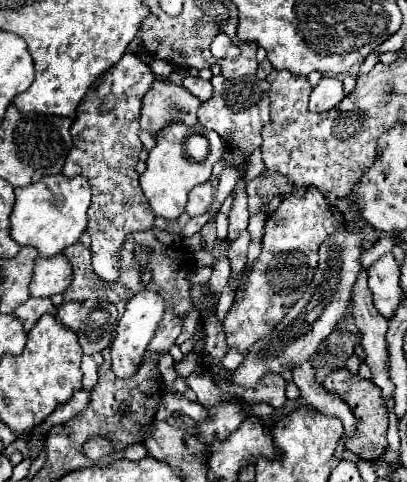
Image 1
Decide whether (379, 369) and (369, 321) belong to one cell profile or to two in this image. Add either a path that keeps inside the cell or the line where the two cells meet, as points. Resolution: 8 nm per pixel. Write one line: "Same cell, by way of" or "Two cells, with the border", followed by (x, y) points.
Same cell, by way of (369, 345)

